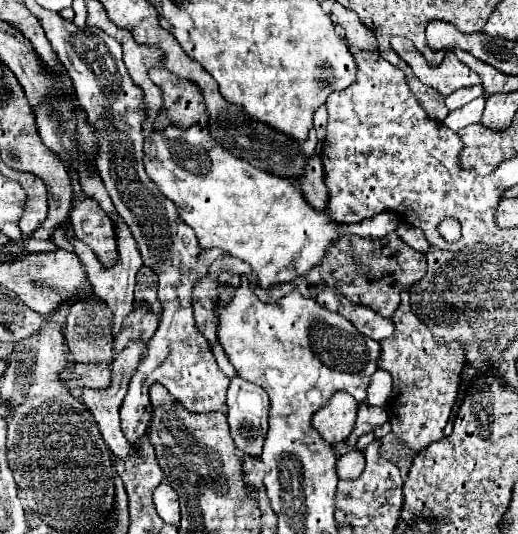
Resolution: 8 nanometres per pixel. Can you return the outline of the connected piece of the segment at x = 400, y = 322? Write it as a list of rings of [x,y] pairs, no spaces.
[[[408,289],[402,291],[400,307],[394,311],[392,319],[394,319],[396,329],[390,337],[380,341],[380,357],[378,357],[378,367],[388,371],[394,379],[394,391],[392,391],[394,395],[390,397],[390,403],[388,403],[388,417],[390,417],[390,425],[392,425],[392,431],[396,433],[396,437],[400,437],[404,443],[408,443],[414,451],[422,451],[430,443],[440,441],[444,437],[442,429],[446,427],[452,407],[458,397],[458,387],[462,383],[462,371],[466,367],[466,353],[464,353],[464,347],[460,341],[438,343],[434,339],[430,329],[412,313]]]

